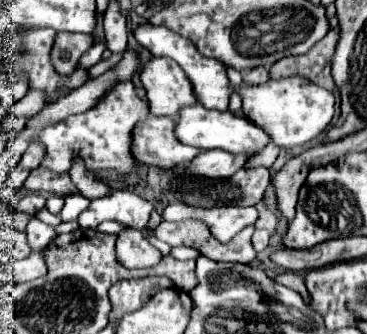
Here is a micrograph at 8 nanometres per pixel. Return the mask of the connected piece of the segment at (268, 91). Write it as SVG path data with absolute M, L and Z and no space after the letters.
M300 76L270 80L264 86L242 86L240 96L244 114L262 126L272 136L272 142L282 148L304 146L318 138L334 116L334 94Z

